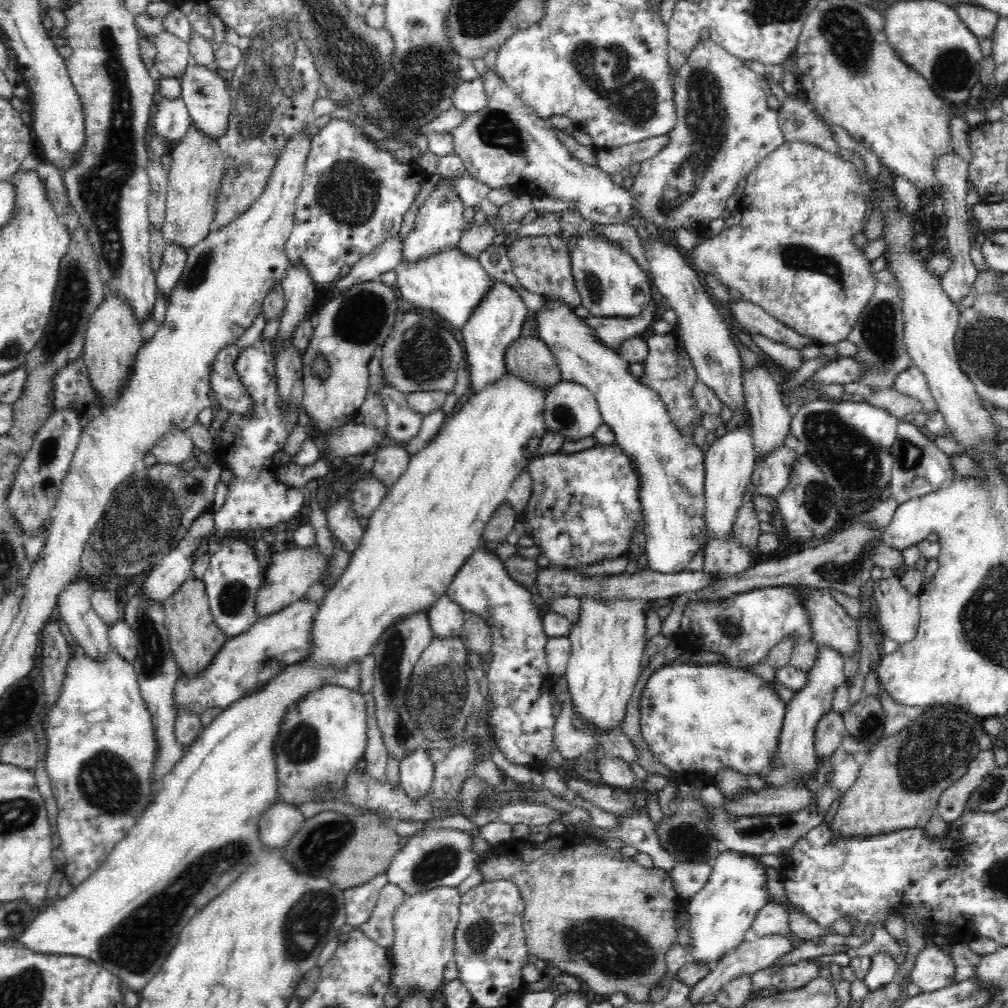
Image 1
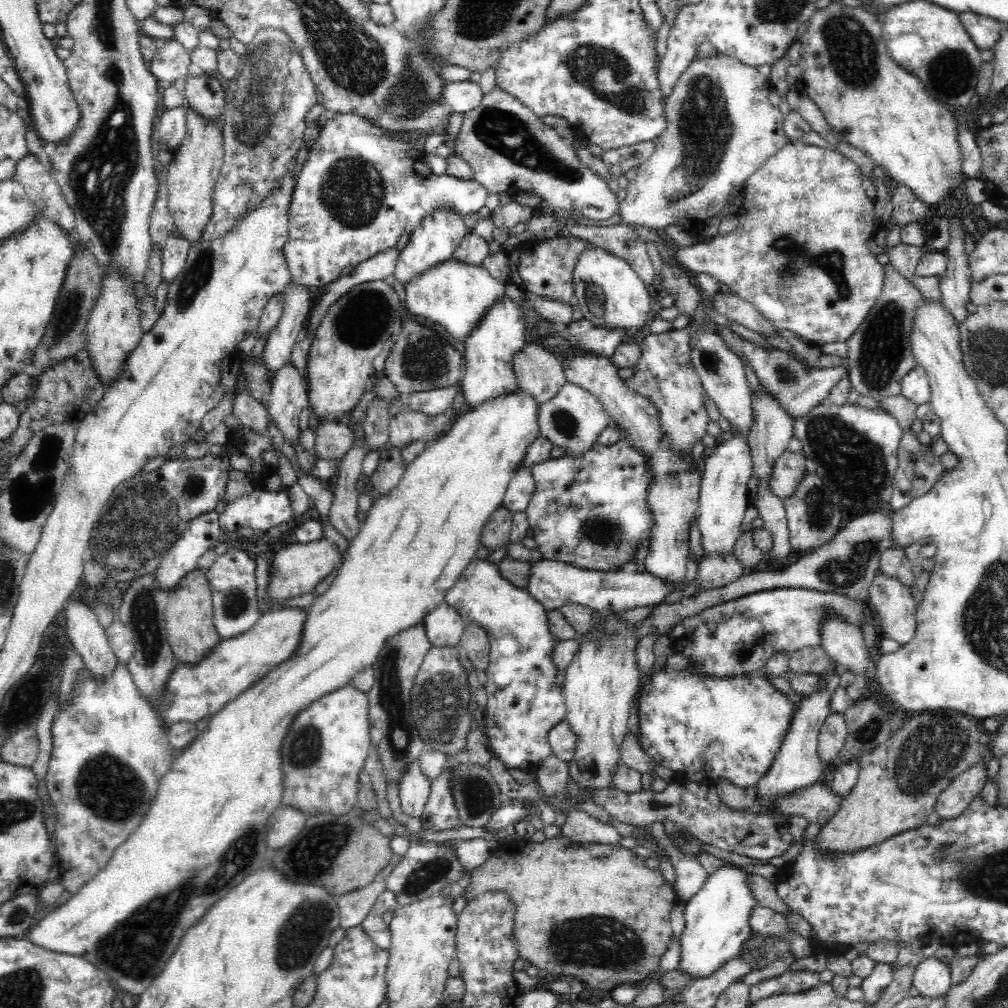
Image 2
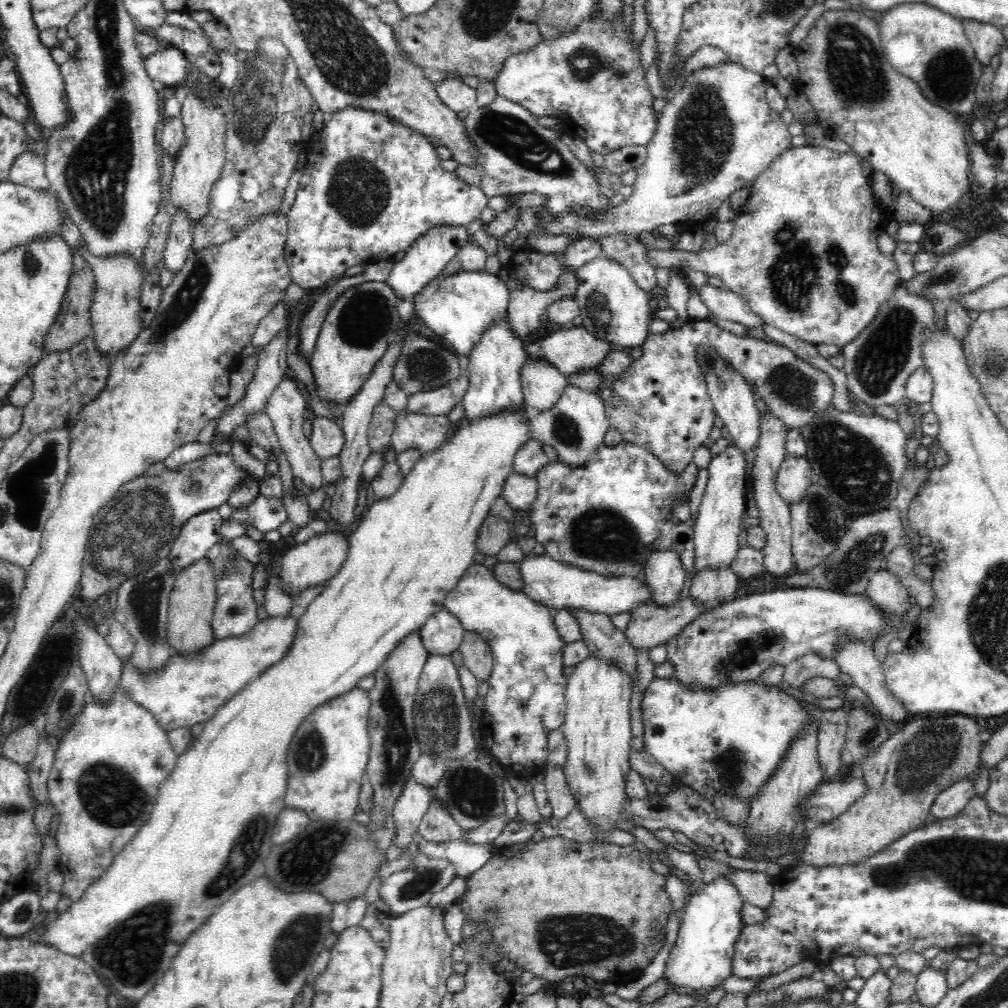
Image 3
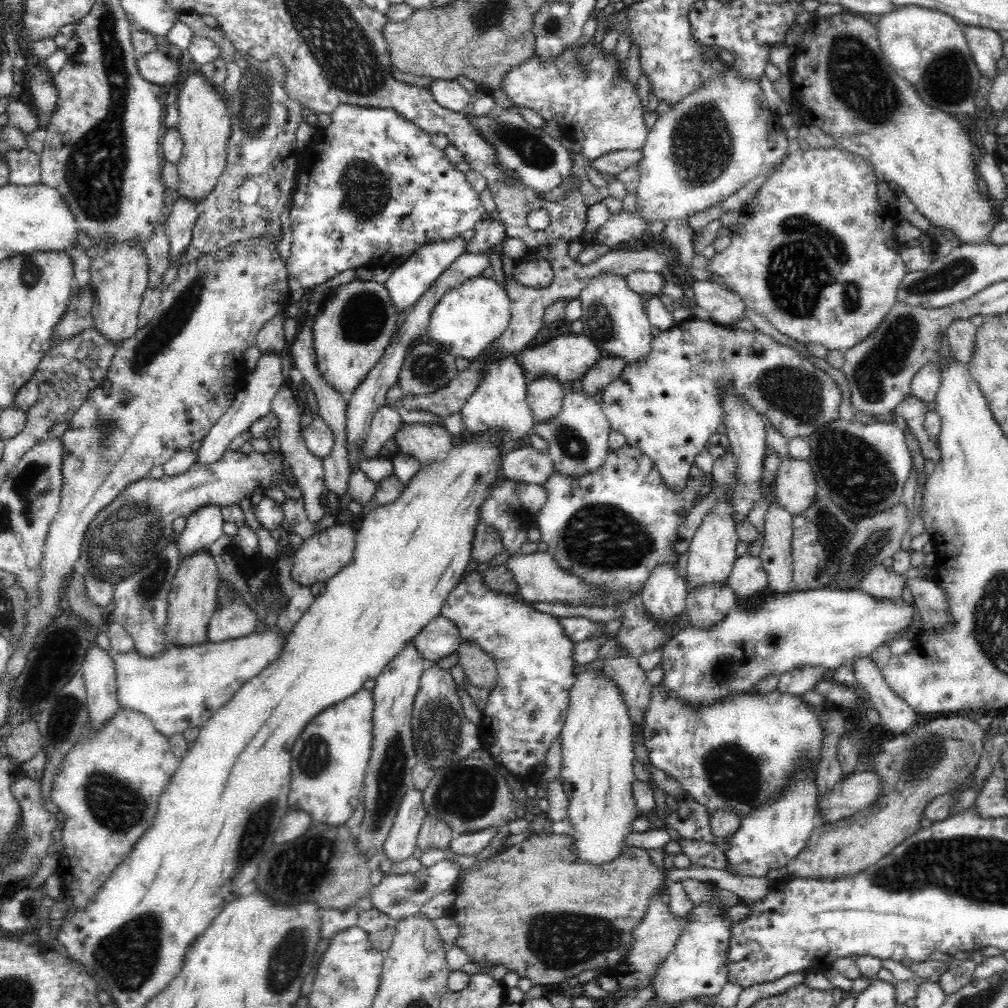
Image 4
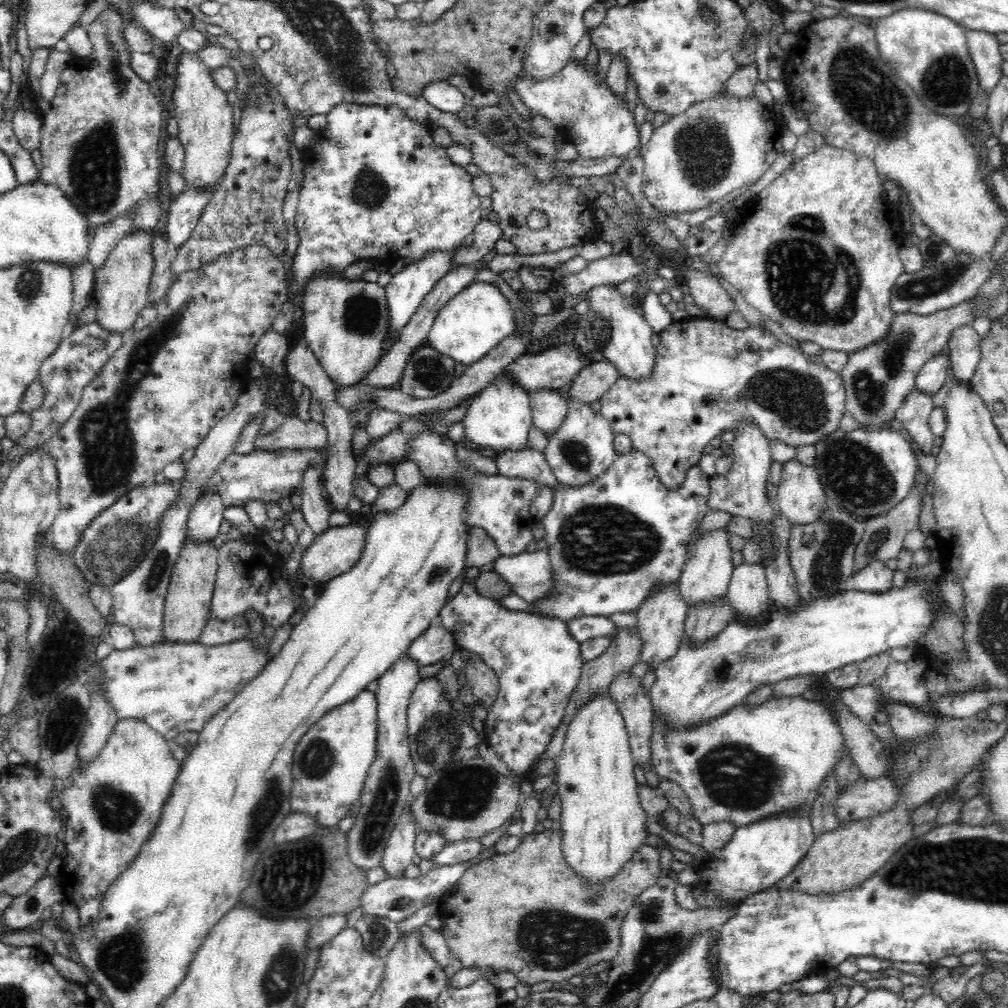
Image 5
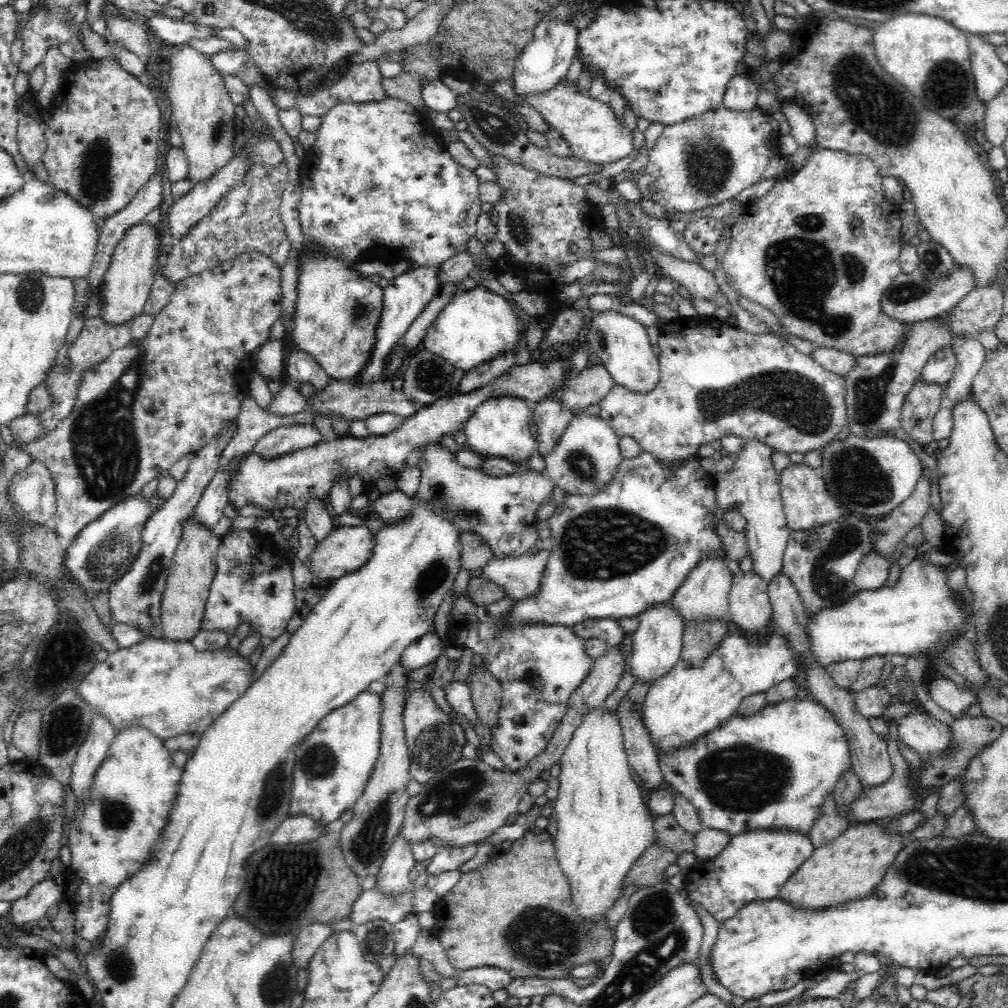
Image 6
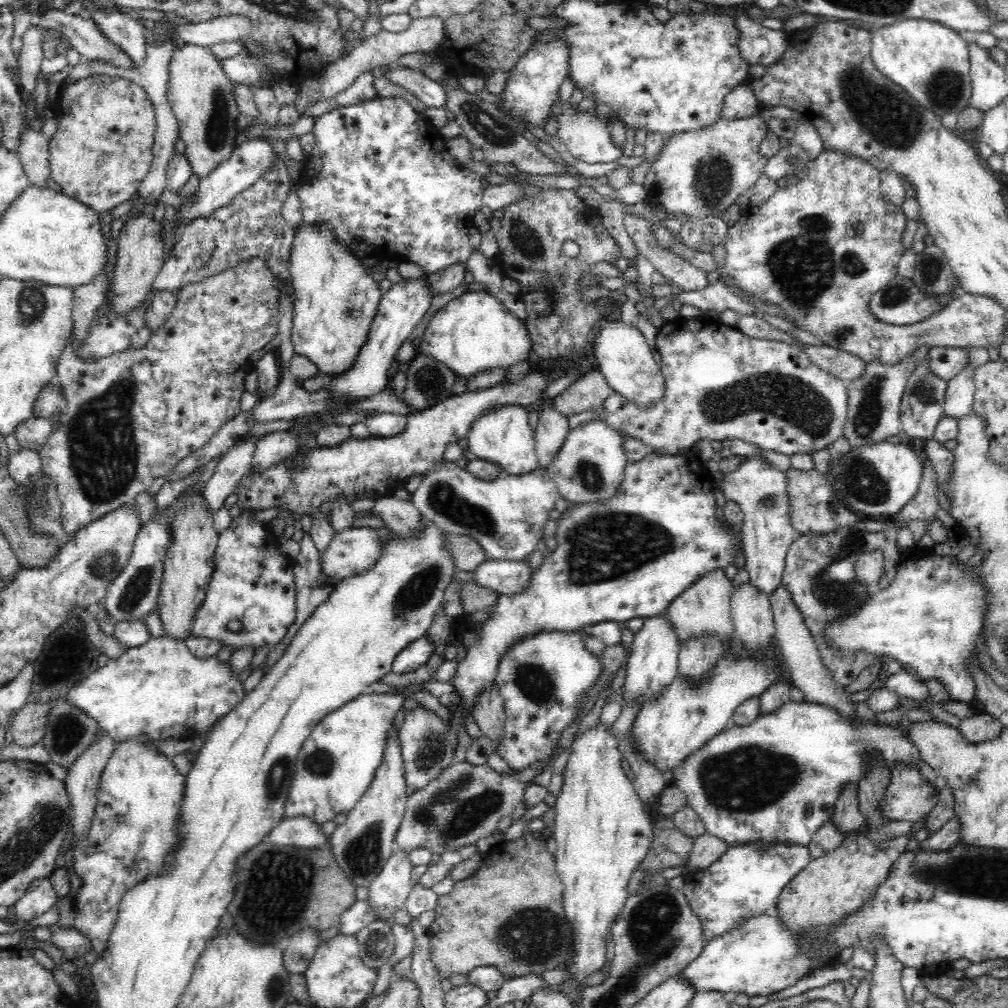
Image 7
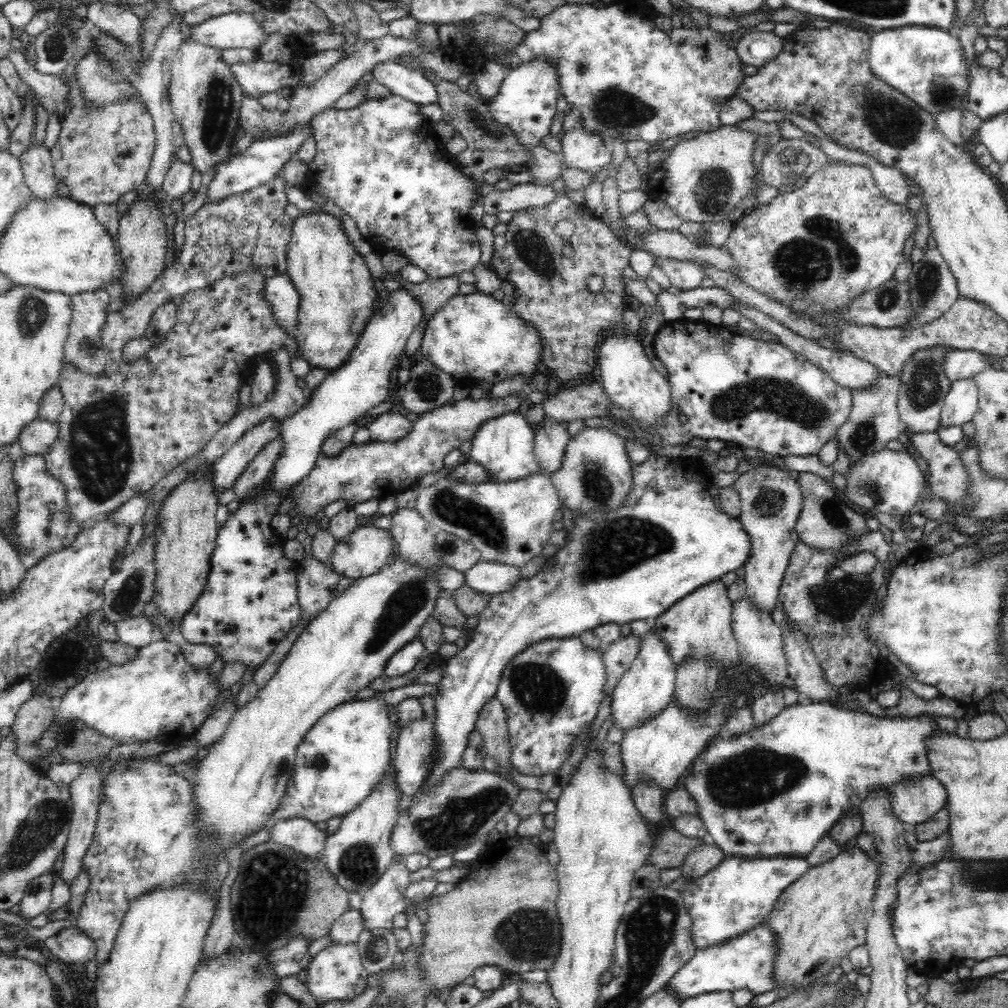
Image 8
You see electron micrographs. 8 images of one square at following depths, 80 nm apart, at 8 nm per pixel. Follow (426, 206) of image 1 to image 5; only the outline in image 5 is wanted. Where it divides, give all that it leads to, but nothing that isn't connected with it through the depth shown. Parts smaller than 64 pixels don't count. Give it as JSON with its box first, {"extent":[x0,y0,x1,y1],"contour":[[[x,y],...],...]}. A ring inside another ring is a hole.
{"extent":[385,252,453,343],"contour":[[[430,252],[428,256],[424,256],[422,260],[414,262],[406,266],[402,272],[398,272],[387,284],[385,289],[385,299],[388,311],[389,330],[385,343],[390,343],[396,338],[396,334],[400,334],[404,330],[404,326],[408,324],[409,318],[415,315],[420,308],[427,294],[437,285],[446,274],[451,270],[451,259],[453,254],[443,254],[442,252]]]}

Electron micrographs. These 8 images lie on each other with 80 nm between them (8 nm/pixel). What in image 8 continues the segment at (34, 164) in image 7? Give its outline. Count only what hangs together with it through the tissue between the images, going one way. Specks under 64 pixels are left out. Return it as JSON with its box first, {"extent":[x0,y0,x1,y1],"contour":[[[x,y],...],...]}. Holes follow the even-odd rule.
{"extent":[19,144,58,202],"contour":[[[31,144],[19,158],[23,170],[24,182],[34,200],[50,202],[58,198],[57,175],[53,169],[51,152],[43,145]]]}

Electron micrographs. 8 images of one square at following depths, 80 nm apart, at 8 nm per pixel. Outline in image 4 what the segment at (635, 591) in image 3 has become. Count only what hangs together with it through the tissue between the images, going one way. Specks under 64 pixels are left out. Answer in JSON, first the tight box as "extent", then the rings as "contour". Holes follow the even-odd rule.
{"extent":[502,551,591,603],"contour":[[[537,551],[530,554],[520,552],[510,555],[502,565],[506,567],[506,571],[512,575],[512,579],[516,582],[517,592],[527,602],[564,603],[589,598],[591,594],[591,589],[588,589],[583,581],[560,569],[548,551]]]}

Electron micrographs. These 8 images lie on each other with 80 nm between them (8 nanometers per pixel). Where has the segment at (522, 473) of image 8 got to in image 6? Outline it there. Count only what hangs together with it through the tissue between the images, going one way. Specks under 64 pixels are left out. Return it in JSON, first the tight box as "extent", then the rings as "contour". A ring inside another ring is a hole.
{"extent":[465,396,536,468],"contour":[[[503,396],[486,400],[465,422],[466,449],[481,457],[500,457],[522,468],[536,452],[534,434],[530,433],[532,405],[516,397]]]}

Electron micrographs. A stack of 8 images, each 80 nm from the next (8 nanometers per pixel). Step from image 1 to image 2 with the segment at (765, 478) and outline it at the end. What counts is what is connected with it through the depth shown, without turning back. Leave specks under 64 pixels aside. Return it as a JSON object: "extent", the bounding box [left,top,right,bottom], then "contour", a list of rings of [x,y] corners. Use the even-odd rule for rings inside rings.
{"extent":[769,451,808,500],"contour":[[[784,451],[775,462],[772,481],[769,483],[772,492],[782,500],[790,498],[808,476],[808,465],[803,454]]]}

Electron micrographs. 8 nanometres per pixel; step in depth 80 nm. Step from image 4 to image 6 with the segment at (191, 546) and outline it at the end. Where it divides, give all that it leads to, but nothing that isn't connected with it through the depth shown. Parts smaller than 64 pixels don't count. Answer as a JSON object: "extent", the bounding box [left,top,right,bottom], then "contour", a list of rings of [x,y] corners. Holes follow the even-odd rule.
{"extent":[193,456,248,528],"contour":[[[234,456],[226,464],[222,464],[214,477],[204,488],[204,492],[193,510],[196,522],[201,522],[206,528],[212,528],[223,514],[224,507],[229,502],[229,484],[238,474],[238,465],[248,456]]]}

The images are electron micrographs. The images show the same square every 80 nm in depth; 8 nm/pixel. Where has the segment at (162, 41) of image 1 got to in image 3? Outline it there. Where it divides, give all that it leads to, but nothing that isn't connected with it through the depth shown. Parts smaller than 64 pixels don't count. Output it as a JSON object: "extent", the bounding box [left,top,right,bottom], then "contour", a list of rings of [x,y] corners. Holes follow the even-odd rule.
{"extent":[143,48,186,86],"contour":[[[159,48],[154,54],[143,60],[146,75],[150,79],[159,80],[166,86],[179,84],[186,74],[186,59],[183,50]]]}

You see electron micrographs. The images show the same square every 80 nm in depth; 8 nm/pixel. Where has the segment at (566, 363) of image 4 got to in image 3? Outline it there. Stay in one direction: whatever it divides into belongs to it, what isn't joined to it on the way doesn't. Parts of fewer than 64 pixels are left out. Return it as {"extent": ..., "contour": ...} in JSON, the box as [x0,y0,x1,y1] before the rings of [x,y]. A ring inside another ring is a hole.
{"extent":[524,325,611,380],"contour":[[[569,325],[542,341],[524,346],[524,353],[526,353],[527,359],[538,359],[552,364],[567,380],[572,375],[586,373],[587,371],[596,369],[611,347],[609,343],[599,340],[595,335],[586,331],[583,326],[575,328]]]}

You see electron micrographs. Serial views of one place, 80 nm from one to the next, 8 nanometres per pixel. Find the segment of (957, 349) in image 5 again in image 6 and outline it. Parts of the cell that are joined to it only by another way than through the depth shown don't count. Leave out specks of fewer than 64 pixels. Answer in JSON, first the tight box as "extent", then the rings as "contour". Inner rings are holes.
{"extent":[945,340,987,409],"contour":[[[954,340],[957,365],[947,382],[945,395],[953,403],[952,409],[971,396],[973,378],[984,364],[987,350],[979,340]]]}

